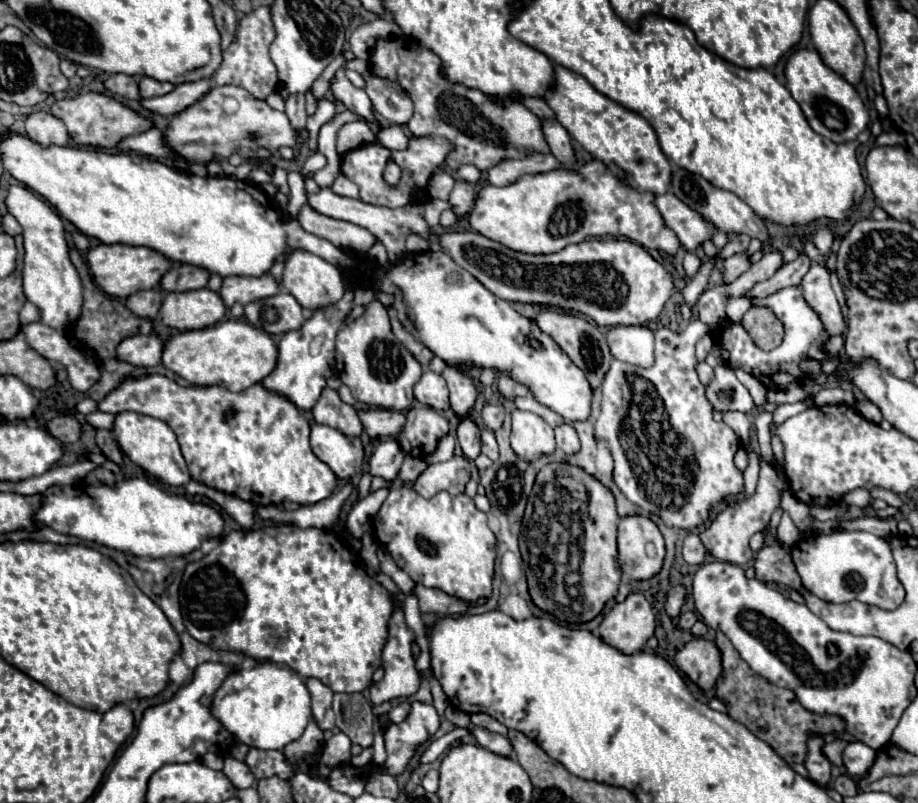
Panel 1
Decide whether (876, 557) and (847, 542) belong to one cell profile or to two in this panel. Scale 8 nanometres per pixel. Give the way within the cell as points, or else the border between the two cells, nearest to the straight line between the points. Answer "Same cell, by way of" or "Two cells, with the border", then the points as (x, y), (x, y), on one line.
Same cell, by way of (854, 560)

